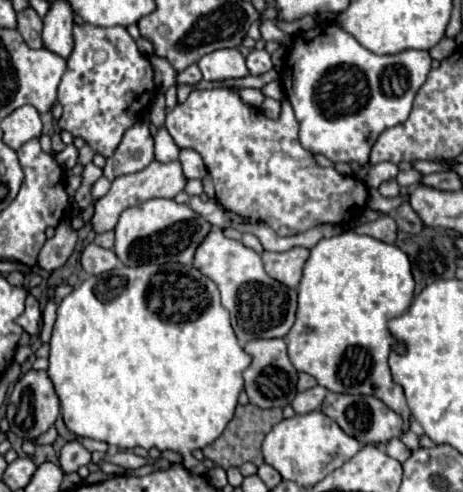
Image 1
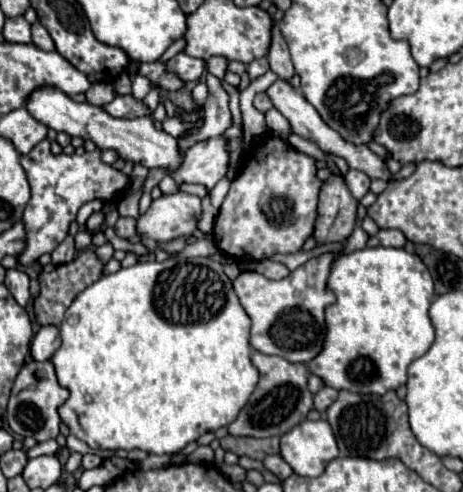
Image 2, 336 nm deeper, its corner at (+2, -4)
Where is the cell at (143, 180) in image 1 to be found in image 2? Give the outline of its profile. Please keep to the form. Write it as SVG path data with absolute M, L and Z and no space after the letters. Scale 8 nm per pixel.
M217 136L189 148L171 176L177 184L203 184L211 190L227 174L227 166L229 154L225 150L225 138Z

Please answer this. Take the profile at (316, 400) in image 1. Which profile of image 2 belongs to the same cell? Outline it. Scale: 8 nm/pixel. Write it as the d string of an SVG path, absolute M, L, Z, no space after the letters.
M321 388L315 396L313 396L313 408L319 412L319 414L325 414L325 410L329 408L329 404L337 398L337 390L335 388Z

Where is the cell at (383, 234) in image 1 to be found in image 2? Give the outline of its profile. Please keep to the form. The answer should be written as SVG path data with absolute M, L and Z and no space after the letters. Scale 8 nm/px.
M379 230L375 236L367 240L367 246L393 246L393 248L403 248L405 236L399 230Z

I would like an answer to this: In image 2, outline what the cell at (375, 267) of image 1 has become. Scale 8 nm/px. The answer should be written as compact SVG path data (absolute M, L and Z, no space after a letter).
M363 248L351 254L339 256L329 272L327 290L335 294L335 302L325 308L327 336L323 340L323 352L307 364L307 370L323 380L325 386L337 390L349 390L359 394L379 394L397 390L407 382L407 366L423 356L435 340L435 328L427 314L433 298L433 280L427 266L417 254L409 254L403 248Z

